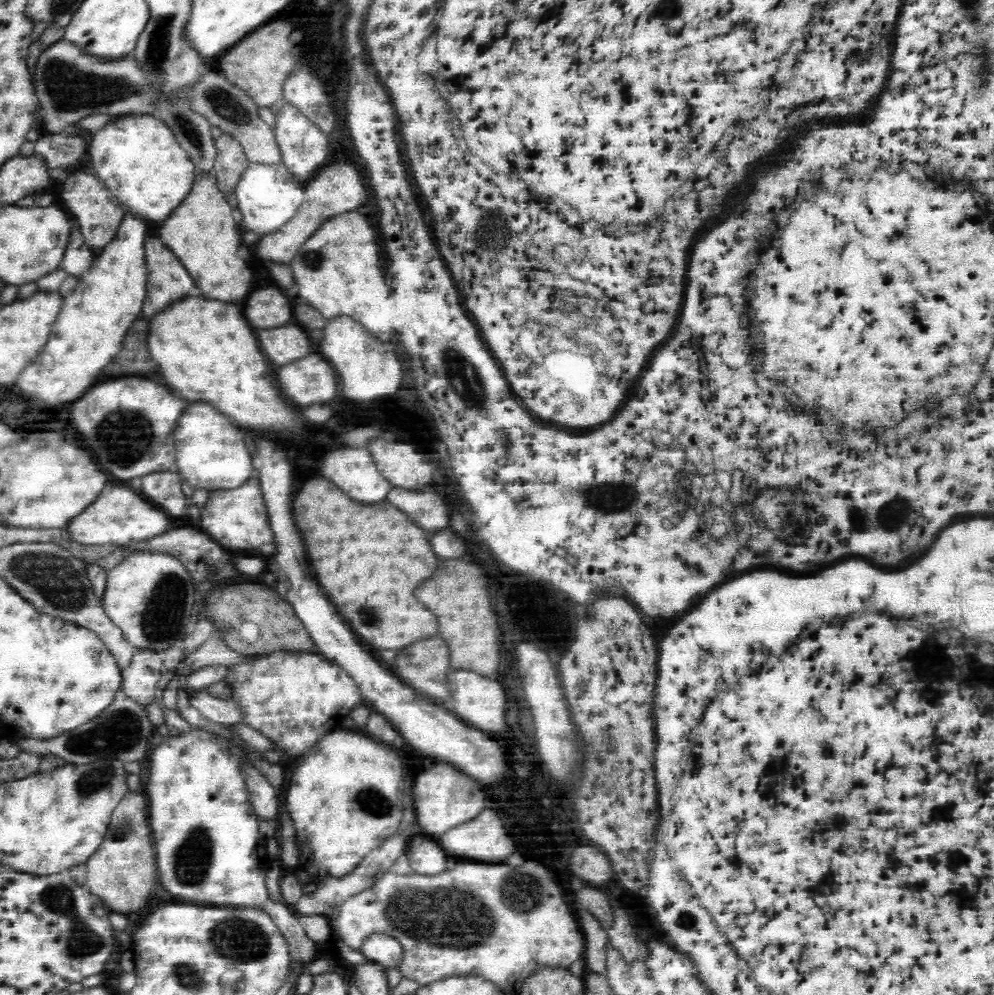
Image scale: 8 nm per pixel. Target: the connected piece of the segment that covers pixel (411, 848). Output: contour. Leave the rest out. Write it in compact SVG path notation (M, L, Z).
M413 836L406 848L412 870L426 876L439 875L447 870L446 866L444 866L447 854L442 850L438 842L430 842L430 840L432 839Z

